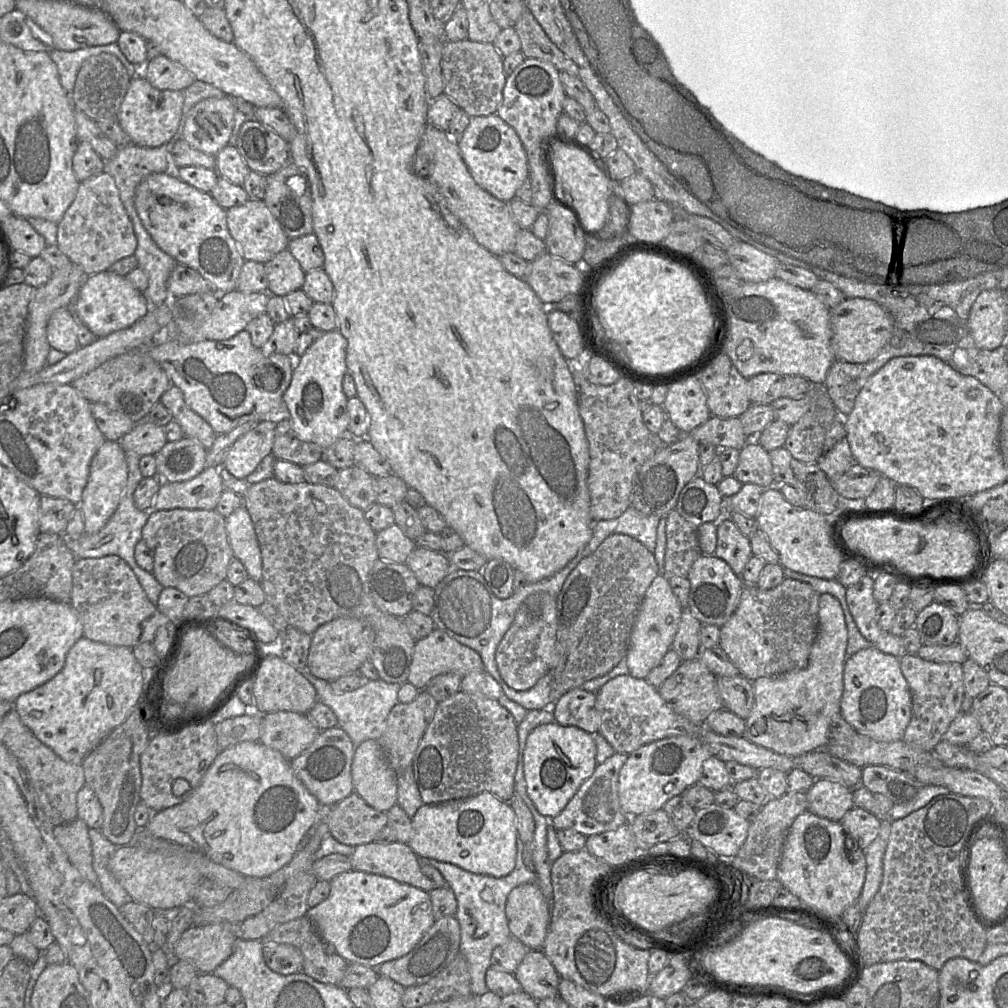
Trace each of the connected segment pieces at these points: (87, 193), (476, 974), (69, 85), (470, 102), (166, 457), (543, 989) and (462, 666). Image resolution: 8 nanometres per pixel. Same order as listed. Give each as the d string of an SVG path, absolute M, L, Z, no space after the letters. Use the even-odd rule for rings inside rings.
M106 172L79 183L74 201L57 226L57 246L72 263L82 268L86 276L108 270L118 260L134 255L137 248L133 224L122 204L114 178Z
M518 837L515 867L508 875L499 878L474 874L451 863L431 858L419 858L420 867L422 864L430 864L442 874L446 886L453 891L456 897L457 911L455 916L461 930L459 953L467 960L471 977L471 991L475 996L481 996L489 991L485 974L491 966L490 958L494 948L504 944L512 937L505 912L509 893L519 885L536 883L536 874L525 864L523 853L524 843Z
M117 42L106 45L90 46L80 48L72 51L65 50L52 50L49 52L51 59L57 66L59 80L62 87L65 89L69 96L73 91L78 71L83 62L91 56L100 53L114 54L125 66L130 78L140 74L140 65L134 65L125 57L120 50Z
M445 40L441 57L444 94L470 118L496 114L507 78L503 71L503 58L492 43Z
M183 437L168 441L156 454L157 476L163 481L186 481L206 468L207 449L198 441Z
M542 950L527 952L513 974L522 990L536 1001L559 996L561 978Z
M435 628L428 636L415 642L407 681L418 690L423 690L429 681L437 675L455 673L463 677L470 672L483 669L482 659L475 650L459 643L444 631Z

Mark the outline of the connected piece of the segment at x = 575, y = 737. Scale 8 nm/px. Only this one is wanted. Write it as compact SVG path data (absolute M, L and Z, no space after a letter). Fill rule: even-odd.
M554 721L536 727L528 735L523 753L524 779L527 795L541 815L554 818L566 807L583 782L593 774L597 766L596 754L594 735L576 726L562 726Z

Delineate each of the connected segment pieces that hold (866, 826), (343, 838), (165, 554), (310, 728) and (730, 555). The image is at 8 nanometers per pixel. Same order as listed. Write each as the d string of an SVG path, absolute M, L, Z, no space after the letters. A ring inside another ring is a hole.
M853 807L841 819L847 836L859 849L866 849L878 836L881 820L862 808Z
M355 792L334 806L328 807L324 815L330 834L341 844L353 847L374 842L378 832L388 823L386 812L377 811L370 807Z
M174 508L153 512L142 529L142 539L152 550L154 567L152 574L163 587L173 587L188 597L207 594L226 579L230 562L234 559L228 541L226 518L216 510Z
M272 712L263 716L259 742L293 760L313 743L319 732L307 714Z
M723 516L717 523L717 547L714 555L725 561L739 577L753 556L750 539L727 516Z

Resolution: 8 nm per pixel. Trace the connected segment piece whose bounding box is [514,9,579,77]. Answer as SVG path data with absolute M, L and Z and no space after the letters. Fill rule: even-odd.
M524 9L514 29L525 58L536 58L553 65L558 71L578 76L579 67L548 38L528 9Z

